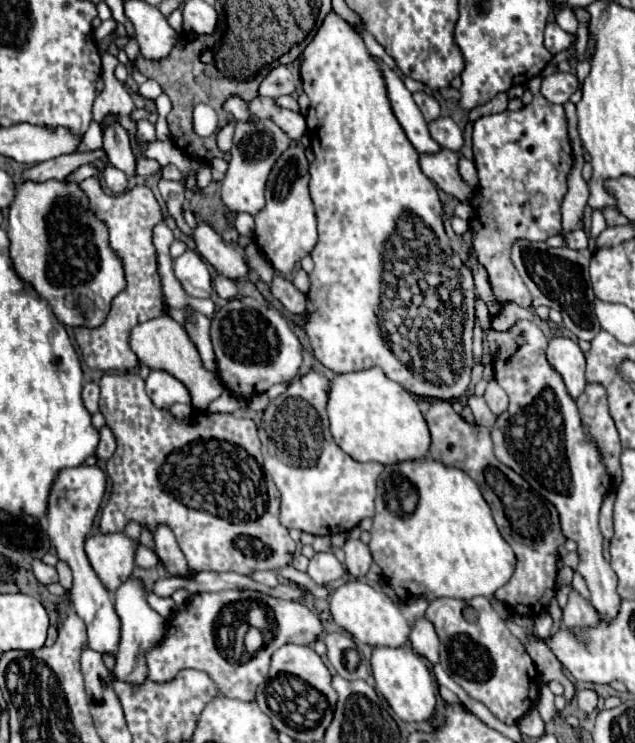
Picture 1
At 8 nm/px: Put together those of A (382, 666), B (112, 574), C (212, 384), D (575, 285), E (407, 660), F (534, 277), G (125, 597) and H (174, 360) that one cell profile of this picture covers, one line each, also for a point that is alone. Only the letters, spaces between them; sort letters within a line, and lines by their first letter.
A E
B
C H
D F
G

